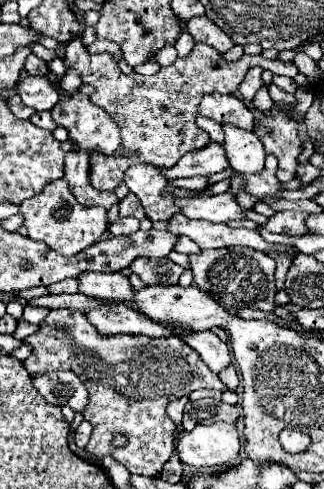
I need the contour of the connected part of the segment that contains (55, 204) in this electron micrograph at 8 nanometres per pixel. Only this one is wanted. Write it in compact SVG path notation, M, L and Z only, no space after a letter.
M62 180L50 182L40 196L30 198L28 202L20 204L20 214L24 216L24 226L28 230L28 238L44 242L50 250L58 252L60 256L74 256L82 252L84 248L92 246L102 238L106 232L106 210L100 210L100 206L84 208L68 190L68 184Z

